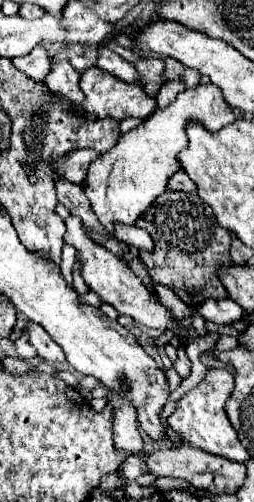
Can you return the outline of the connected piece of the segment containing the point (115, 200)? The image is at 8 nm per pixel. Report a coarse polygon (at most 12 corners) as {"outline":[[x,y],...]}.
{"outline":[[214,84],[180,92],[90,164],[100,224],[134,226],[182,168],[186,128],[236,116]]}

